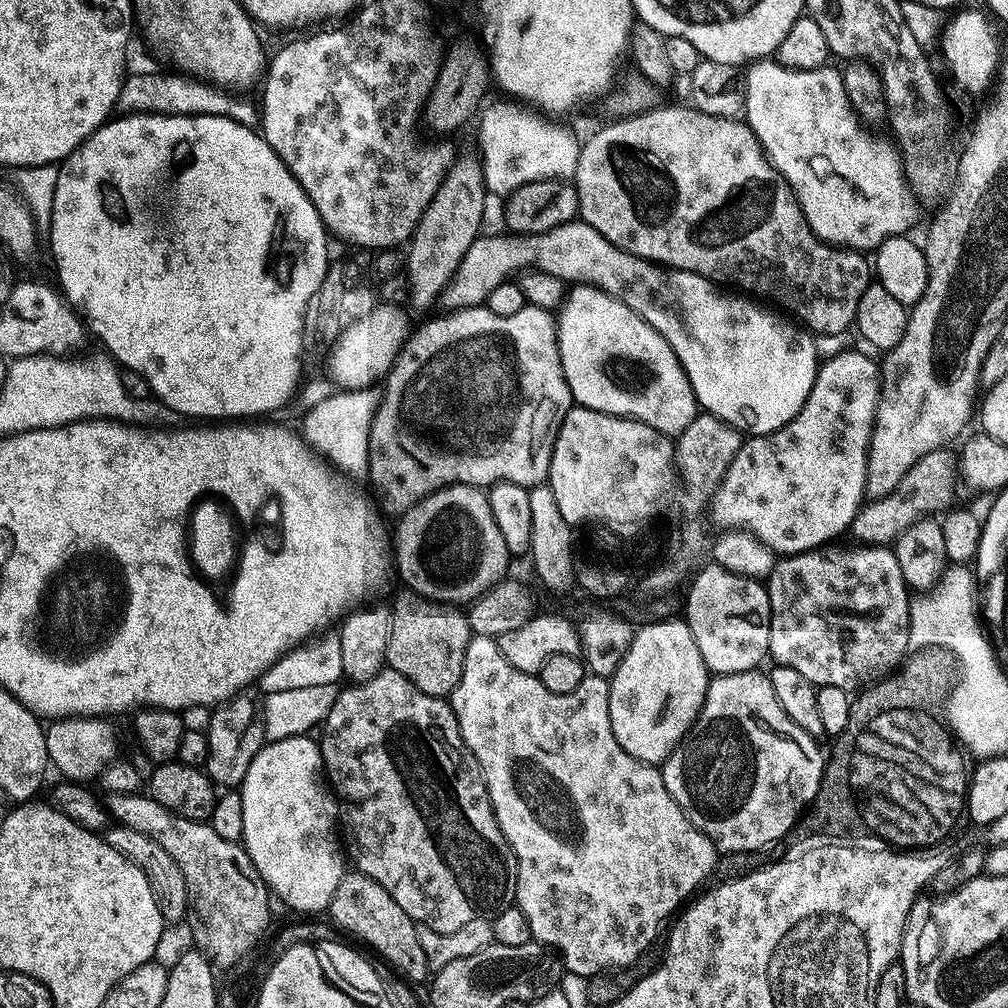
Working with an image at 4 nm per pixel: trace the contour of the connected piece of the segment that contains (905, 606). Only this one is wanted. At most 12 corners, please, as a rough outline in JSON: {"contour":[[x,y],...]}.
{"contour":[[895,551],[797,552],[768,656],[849,694],[909,655]]}

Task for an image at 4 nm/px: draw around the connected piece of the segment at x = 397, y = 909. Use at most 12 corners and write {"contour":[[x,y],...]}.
{"contour":[[349,871],[334,890],[338,927],[401,977],[429,979],[416,921],[378,882]]}

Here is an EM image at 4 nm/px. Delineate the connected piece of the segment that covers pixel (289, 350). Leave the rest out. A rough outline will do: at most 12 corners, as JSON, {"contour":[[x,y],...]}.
{"contour":[[255,128],[59,165],[64,300],[181,417],[297,389],[329,233]]}

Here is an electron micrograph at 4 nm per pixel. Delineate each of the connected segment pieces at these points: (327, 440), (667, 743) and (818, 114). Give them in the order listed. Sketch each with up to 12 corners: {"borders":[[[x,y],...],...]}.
{"borders":[[[381,389],[336,390],[303,439],[333,469],[367,477]],[[683,619],[637,631],[608,686],[618,746],[663,765],[710,673]],[[749,63],[743,115],[819,240],[905,235],[905,180],[828,148],[872,139],[832,66]]]}

